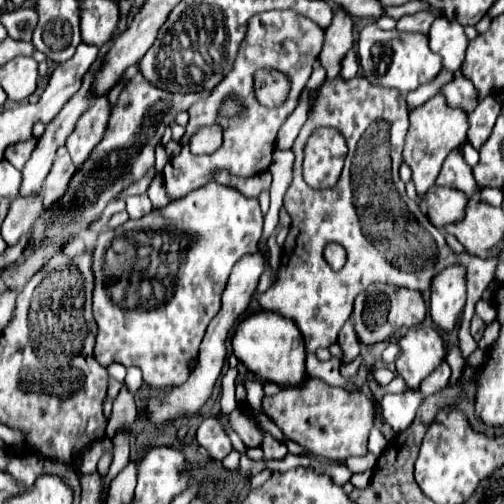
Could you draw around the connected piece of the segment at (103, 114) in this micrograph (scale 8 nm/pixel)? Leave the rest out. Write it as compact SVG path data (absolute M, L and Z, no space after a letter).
M98 97L96 103L80 117L80 123L76 125L76 131L66 141L68 153L70 153L76 167L80 167L88 159L90 151L100 143L100 139L106 131L108 115L110 115L108 99Z

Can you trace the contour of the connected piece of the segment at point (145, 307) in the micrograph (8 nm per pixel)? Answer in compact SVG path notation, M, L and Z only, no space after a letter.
M210 181L204 187L198 187L196 191L190 191L186 197L168 203L166 207L154 209L150 215L138 219L138 221L130 221L128 227L118 227L118 229L108 229L104 233L98 235L96 239L96 247L92 253L92 273L94 273L94 291L92 291L92 313L98 325L98 335L96 335L96 347L94 347L94 355L96 361L102 367L108 367L112 363L122 363L124 367L138 367L142 371L142 379L146 385L154 387L154 389L166 389L166 387L178 387L182 385L188 377L190 377L190 363L196 359L198 355L198 345L206 333L208 323L212 321L212 317L220 311L222 305L222 293L224 287L228 283L228 275L232 273L232 267L246 255L252 255L258 251L258 239L262 235L262 213L260 213L260 205L258 199L248 199L244 197L238 189L234 187L226 187L220 185L216 181Z

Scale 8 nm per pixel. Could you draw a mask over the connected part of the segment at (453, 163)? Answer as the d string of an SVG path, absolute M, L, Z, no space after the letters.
M458 149L452 151L452 155L448 155L448 159L444 161L442 171L440 171L438 179L436 179L436 185L460 189L468 197L478 191L476 181L472 179L472 167L462 159L462 155L460 155Z

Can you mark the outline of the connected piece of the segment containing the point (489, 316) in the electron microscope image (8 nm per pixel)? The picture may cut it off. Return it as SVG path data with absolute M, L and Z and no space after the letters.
M480 299L480 303L476 303L476 315L480 315L490 325L496 319L496 309L494 309L492 303Z

